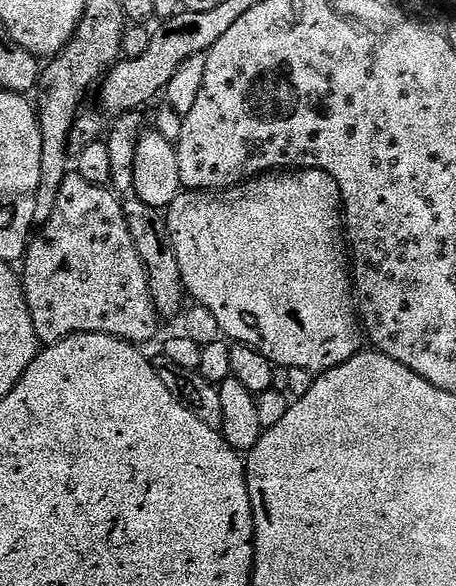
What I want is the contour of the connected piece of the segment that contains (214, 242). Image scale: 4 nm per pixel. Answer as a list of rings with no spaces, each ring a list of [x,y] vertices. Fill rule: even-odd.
[[[298,169],[296,171],[270,171],[258,175],[242,184],[234,185],[231,189],[220,191],[183,191],[169,204],[167,210],[169,230],[173,246],[179,259],[179,271],[183,275],[185,292],[196,304],[207,307],[215,315],[222,334],[230,342],[244,343],[252,349],[264,352],[268,361],[287,368],[305,368],[311,374],[320,375],[327,369],[334,369],[347,359],[362,352],[363,326],[359,320],[359,310],[351,300],[351,265],[347,260],[347,234],[343,228],[343,206],[341,192],[327,175],[318,169]]]

